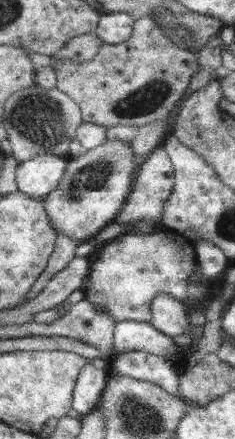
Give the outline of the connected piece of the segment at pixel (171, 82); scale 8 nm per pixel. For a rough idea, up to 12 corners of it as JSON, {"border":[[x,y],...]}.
{"border":[[151,17],[58,62],[84,122],[144,125],[180,104],[198,54]]}

